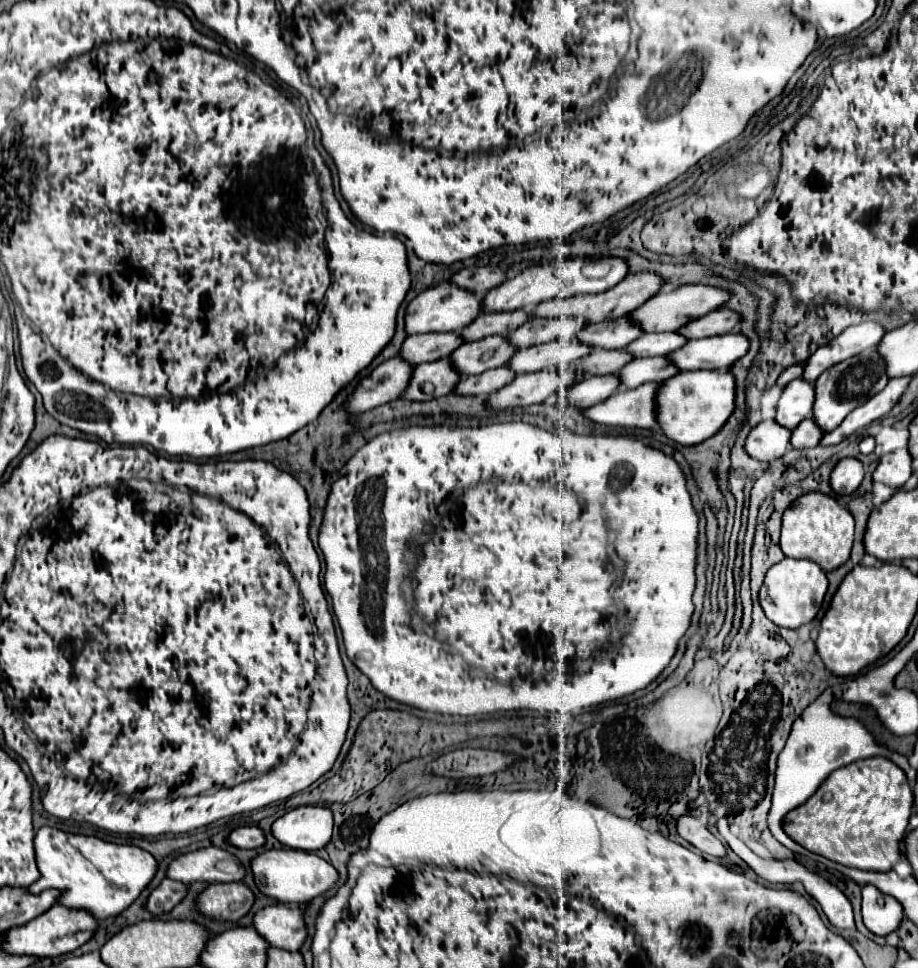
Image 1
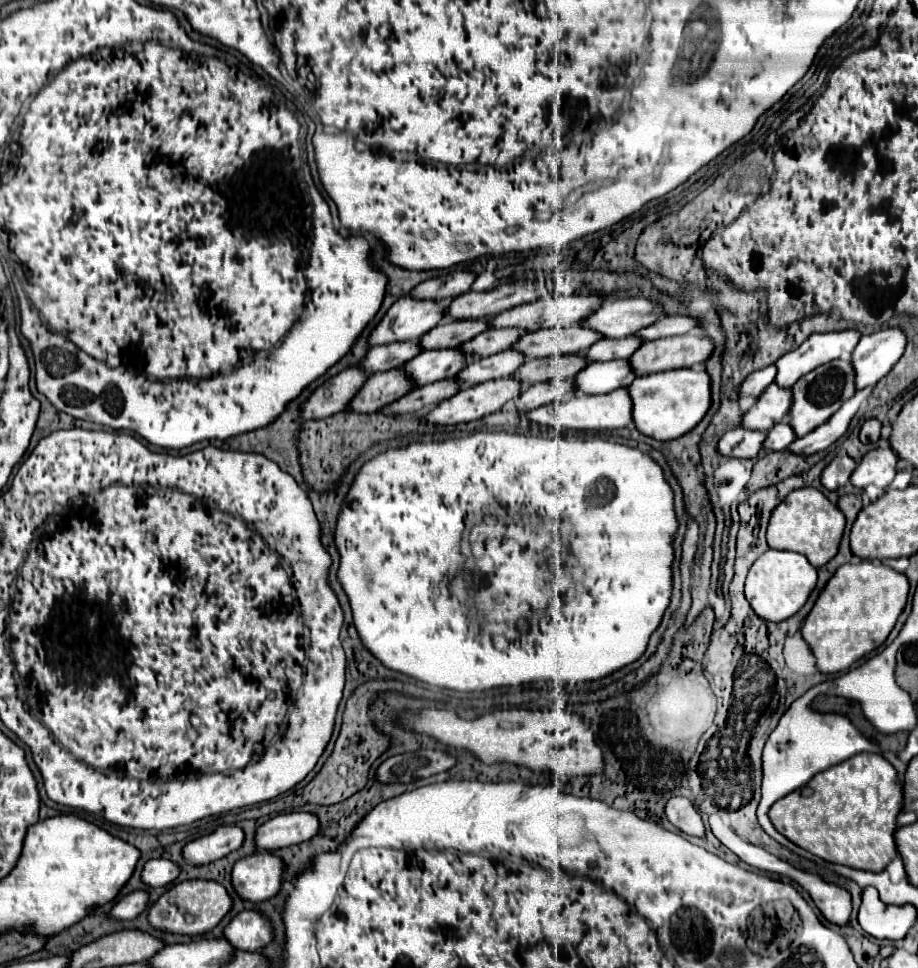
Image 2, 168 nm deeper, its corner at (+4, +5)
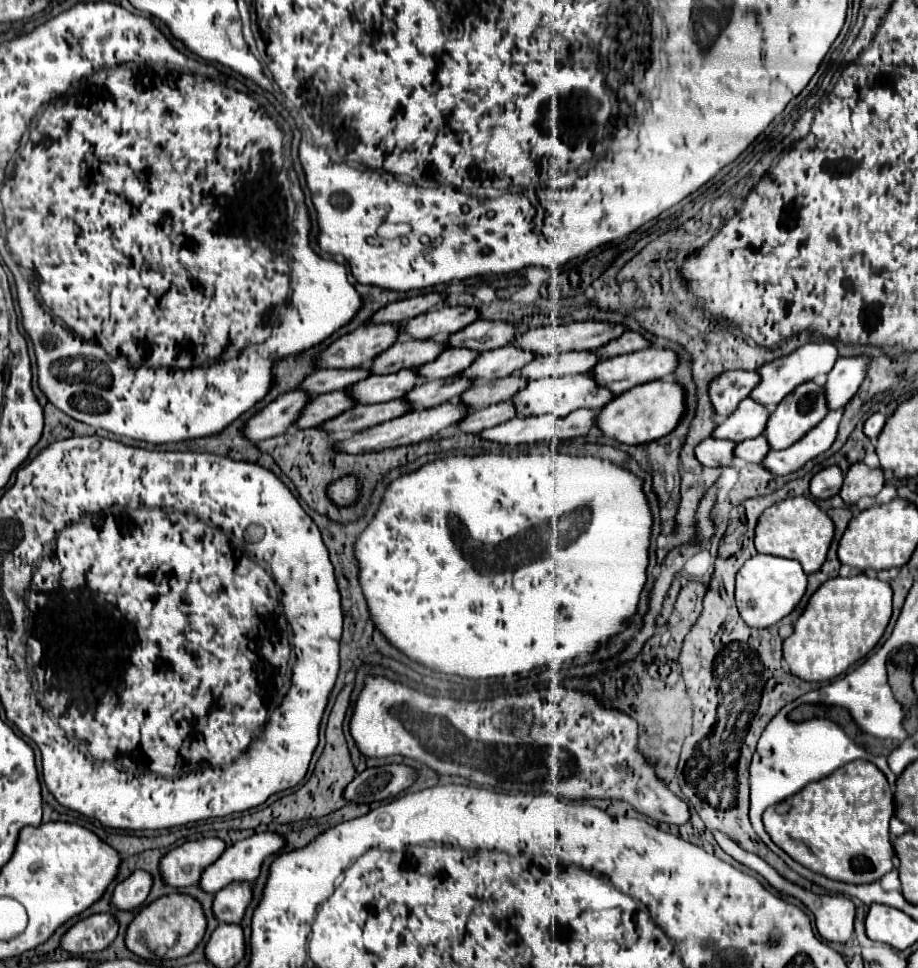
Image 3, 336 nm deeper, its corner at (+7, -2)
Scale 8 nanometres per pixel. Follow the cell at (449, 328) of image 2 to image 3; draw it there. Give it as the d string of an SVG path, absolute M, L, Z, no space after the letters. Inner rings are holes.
M398 339L394 345L390 345L374 363L368 367L370 375L386 375L386 373L398 373L400 369L418 367L424 363L434 361L442 351L446 349L444 343L436 341L418 341L418 339Z

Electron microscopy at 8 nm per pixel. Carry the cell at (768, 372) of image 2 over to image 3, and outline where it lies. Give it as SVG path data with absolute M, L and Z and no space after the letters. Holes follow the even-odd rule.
M724 371L716 379L708 383L710 403L714 407L716 423L720 417L728 417L736 411L736 405L750 395L754 385L758 383L756 371Z

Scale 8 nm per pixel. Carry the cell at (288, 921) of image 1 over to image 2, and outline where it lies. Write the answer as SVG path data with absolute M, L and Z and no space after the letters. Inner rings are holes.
M259 910L239 912L225 928L225 938L239 950L261 950L273 940L273 924Z

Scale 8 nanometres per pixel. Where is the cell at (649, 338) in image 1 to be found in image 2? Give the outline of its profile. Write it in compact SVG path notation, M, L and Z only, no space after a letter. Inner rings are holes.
M627 336L625 340L599 340L597 344L593 344L589 350L585 350L583 354L593 360L593 362L601 362L601 360L617 360L617 358L629 358L633 356L633 352L643 344L643 340L639 336Z

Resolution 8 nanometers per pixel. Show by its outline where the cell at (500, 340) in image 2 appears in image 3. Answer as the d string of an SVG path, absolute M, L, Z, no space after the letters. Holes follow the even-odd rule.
M446 349L434 363L426 363L422 367L416 367L414 373L420 379L444 379L444 377L454 377L458 371L464 371L474 359L478 357L476 351L470 349Z

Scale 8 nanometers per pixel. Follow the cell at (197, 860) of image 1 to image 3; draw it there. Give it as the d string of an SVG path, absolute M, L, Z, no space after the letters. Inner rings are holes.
M134 871L128 879L116 885L110 905L120 911L132 911L144 903L152 889L152 875L146 871Z

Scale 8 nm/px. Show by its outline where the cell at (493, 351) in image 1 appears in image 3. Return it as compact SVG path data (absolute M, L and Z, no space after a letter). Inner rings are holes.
M402 369L392 375L370 375L362 379L362 383L354 383L354 387L346 387L346 393L358 405L386 403L390 399L400 399L406 395L418 381L420 379L412 369Z

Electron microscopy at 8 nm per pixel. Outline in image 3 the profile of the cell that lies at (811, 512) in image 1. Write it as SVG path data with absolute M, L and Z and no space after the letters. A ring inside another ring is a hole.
M790 497L768 507L760 515L754 543L756 543L758 553L770 553L770 555L786 557L786 559L796 559L802 565L804 573L810 575L818 571L822 563L826 561L826 553L832 543L832 537L834 537L832 519L812 499Z

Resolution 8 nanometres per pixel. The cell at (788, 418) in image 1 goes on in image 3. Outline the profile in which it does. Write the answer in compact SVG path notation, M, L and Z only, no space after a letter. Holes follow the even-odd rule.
M744 399L738 405L738 411L734 411L734 415L730 415L724 423L714 427L710 437L730 439L734 443L740 443L744 439L754 439L764 433L766 421L768 421L766 407L752 399Z

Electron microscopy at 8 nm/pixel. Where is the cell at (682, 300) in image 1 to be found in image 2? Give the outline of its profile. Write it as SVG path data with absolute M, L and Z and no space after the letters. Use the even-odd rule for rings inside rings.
M619 298L605 302L597 312L583 320L587 328L601 332L605 338L625 338L655 324L665 316L659 302L647 298Z

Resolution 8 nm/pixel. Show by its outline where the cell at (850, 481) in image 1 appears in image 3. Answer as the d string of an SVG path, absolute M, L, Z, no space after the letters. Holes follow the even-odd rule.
M836 465L824 467L812 477L810 493L816 499L830 499L840 493L842 481L844 481L844 473L840 471L840 467L836 467Z

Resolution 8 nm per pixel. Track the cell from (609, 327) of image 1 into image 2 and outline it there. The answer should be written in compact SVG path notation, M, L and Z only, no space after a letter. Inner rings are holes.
M581 324L569 328L545 328L537 332L529 332L513 346L523 352L527 358L541 356L557 356L557 354L579 354L589 350L601 336L591 328L583 328Z

